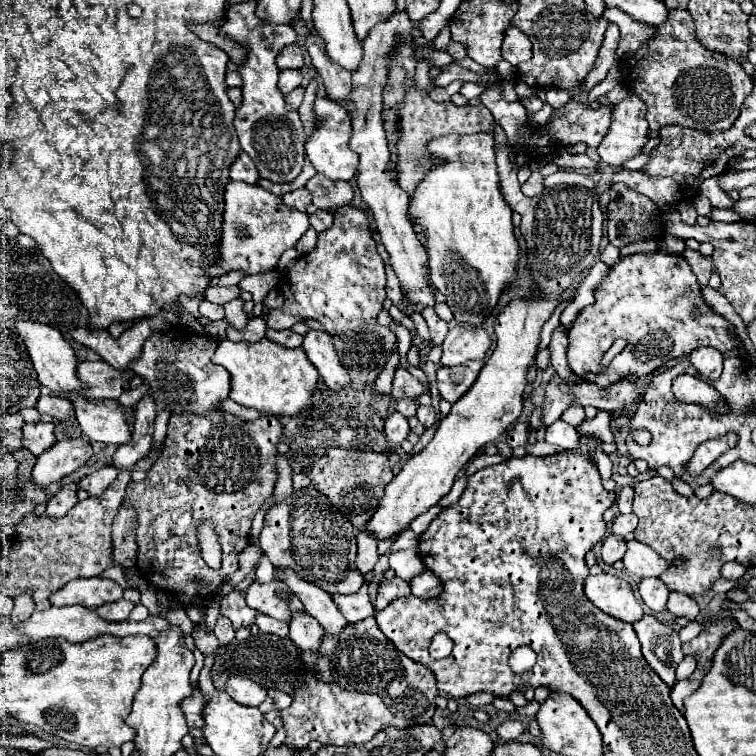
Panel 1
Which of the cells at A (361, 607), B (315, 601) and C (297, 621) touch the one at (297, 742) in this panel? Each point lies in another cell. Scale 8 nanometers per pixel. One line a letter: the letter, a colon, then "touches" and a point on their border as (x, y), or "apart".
A: touches (360, 620)
B: touches (336, 633)
C: touches (318, 646)

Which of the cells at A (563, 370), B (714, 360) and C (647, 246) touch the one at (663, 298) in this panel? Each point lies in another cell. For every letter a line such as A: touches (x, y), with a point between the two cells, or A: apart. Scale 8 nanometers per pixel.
A: touches (566, 354)
B: touches (707, 346)
C: touches (639, 252)

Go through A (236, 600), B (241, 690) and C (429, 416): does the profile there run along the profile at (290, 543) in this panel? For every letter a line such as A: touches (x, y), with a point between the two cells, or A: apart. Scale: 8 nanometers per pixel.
A: apart
B: apart
C: apart

